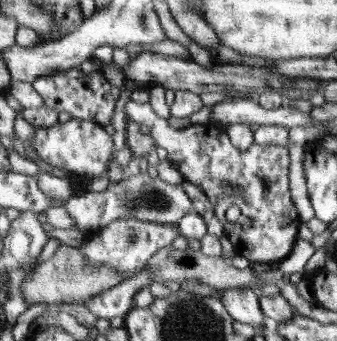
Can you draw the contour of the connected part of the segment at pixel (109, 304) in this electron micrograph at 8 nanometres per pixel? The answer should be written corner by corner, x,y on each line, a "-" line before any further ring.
147,272
137,273
126,281
119,283
118,287
107,289
99,295
84,300
85,307
99,319
110,321
114,317
125,318
134,305
134,297
145,286
150,285
152,276

